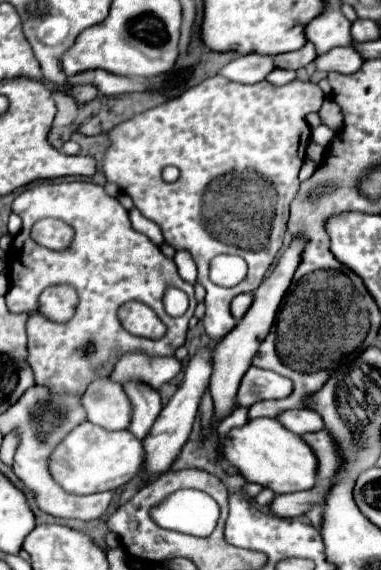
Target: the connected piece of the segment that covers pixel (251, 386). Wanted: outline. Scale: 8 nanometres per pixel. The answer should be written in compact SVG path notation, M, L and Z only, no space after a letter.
M251 366L241 380L237 392L239 406L251 406L267 398L283 398L291 392L291 382L271 370L261 370Z

